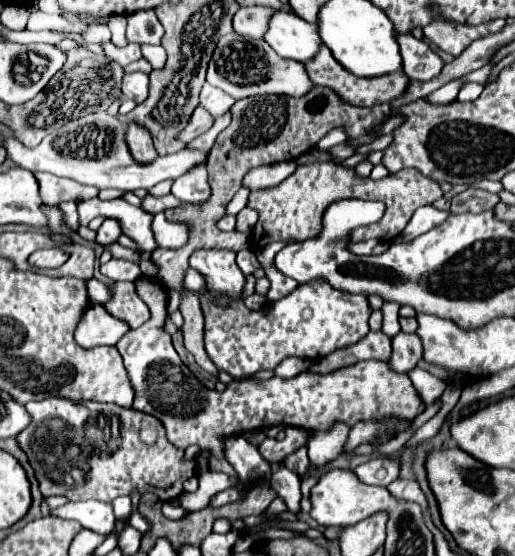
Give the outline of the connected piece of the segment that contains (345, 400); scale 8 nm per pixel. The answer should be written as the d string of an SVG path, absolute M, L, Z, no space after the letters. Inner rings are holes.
M144 280L136 282L136 286L138 286L140 298L148 304L148 308L152 312L152 318L146 324L142 324L136 330L128 330L126 322L118 322L112 314L106 314L106 308L90 306L86 310L86 314L82 316L78 328L76 328L76 342L82 348L94 348L94 346L102 346L102 344L116 344L122 338L116 346L118 346L118 350L120 350L120 354L124 358L124 366L126 366L126 370L130 374L132 386L136 388L136 398L134 398L132 406L136 410L148 412L152 416L158 416L158 420L166 428L166 438L174 446L178 446L180 450L186 450L188 446L198 446L200 450L206 450L212 458L222 460L224 458L222 442L226 442L226 438L240 436L240 434L258 430L262 426L268 428L268 426L276 426L276 424L292 424L292 426L300 426L300 428L306 428L306 430L326 430L336 420L342 420L342 422L346 422L350 426L360 422L360 420L372 420L372 418L382 418L382 416L398 416L398 418L412 420L424 410L424 404L422 404L412 380L406 374L398 374L398 372L390 370L388 362L380 362L380 360L358 362L354 366L340 368L340 370L334 370L330 374L300 372L300 374L296 374L292 378L272 376L268 380L232 380L224 392L208 390L190 372L190 368L182 364L178 352L172 346L170 334L166 334L162 330L162 322L166 318L166 304L168 304L166 288L162 288L160 282L144 282ZM160 388L166 388L168 396L160 394L162 392Z

